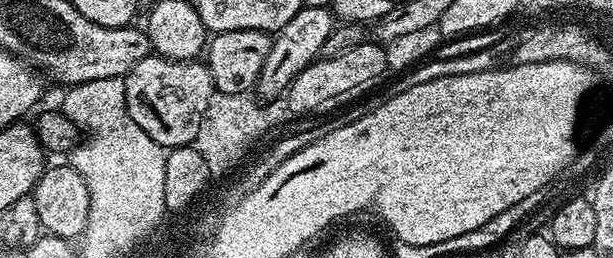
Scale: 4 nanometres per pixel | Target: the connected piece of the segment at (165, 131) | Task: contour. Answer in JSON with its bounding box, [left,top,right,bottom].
[124,55,215,151]

